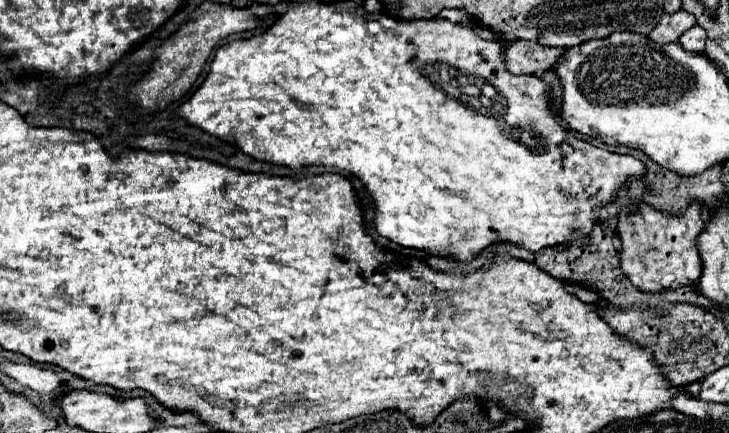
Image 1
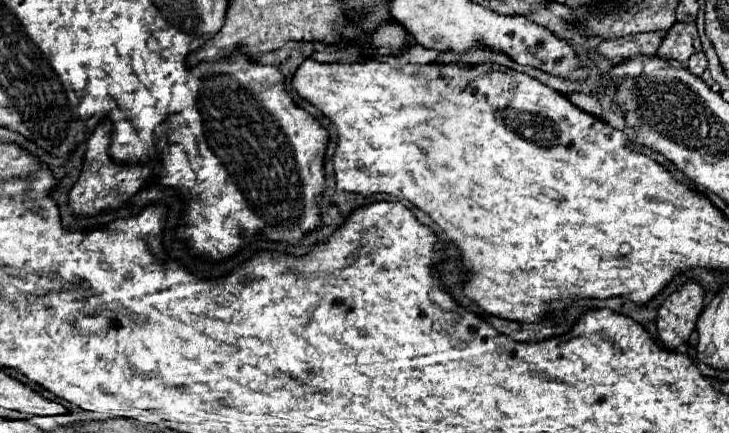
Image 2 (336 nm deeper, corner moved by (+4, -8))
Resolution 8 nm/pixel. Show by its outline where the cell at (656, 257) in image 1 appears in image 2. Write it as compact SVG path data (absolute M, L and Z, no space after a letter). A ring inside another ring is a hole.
M689 280L657 308L657 336L667 348L675 350L687 342L697 316L703 310L703 298L701 284Z

